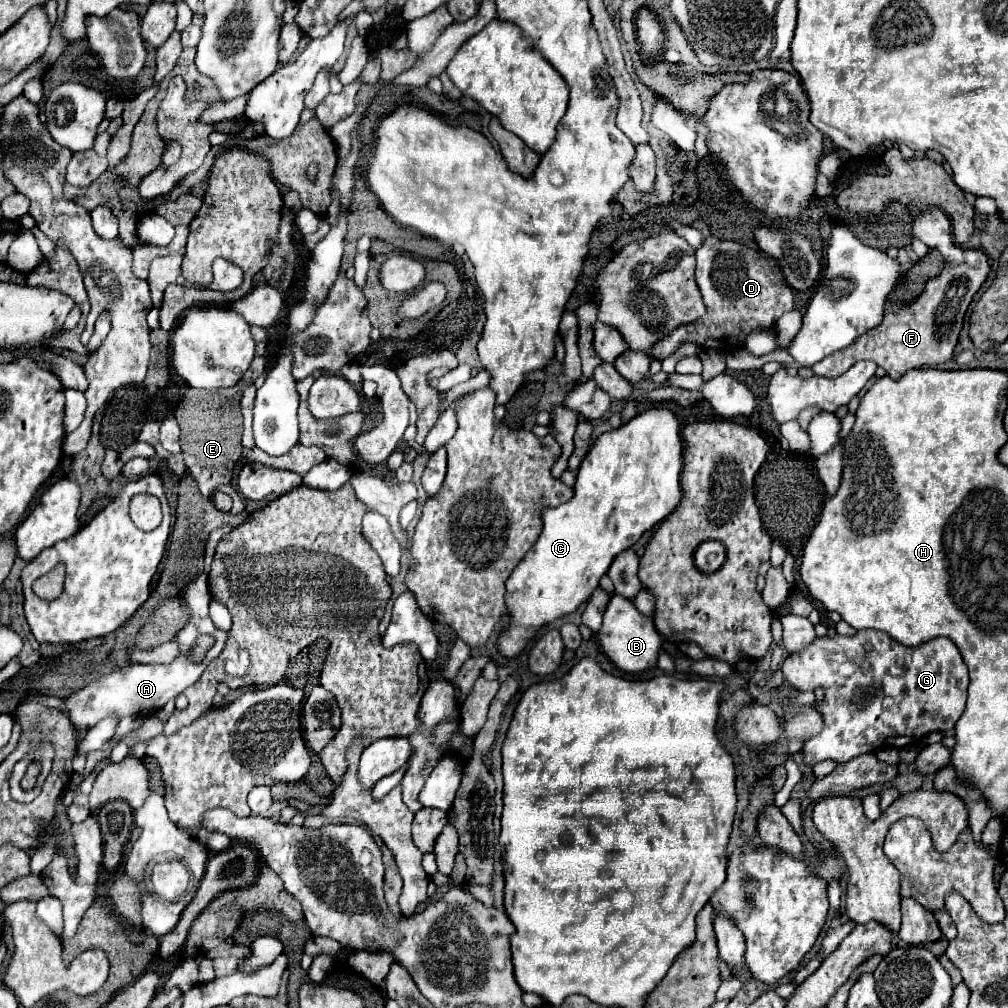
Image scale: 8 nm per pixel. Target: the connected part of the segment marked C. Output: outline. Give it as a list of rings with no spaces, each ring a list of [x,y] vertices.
[[[661,408],[645,410],[621,428],[605,432],[595,440],[593,448],[581,462],[573,500],[557,508],[541,510],[543,530],[533,548],[525,554],[525,558],[517,564],[517,568],[507,580],[505,604],[511,622],[501,630],[497,638],[497,650],[505,658],[517,658],[525,650],[527,642],[539,632],[539,628],[561,616],[575,612],[583,602],[587,602],[593,590],[599,586],[601,576],[609,570],[613,558],[619,552],[631,548],[647,530],[657,526],[661,520],[667,518],[669,512],[677,508],[682,498],[681,452],[683,442],[679,434],[679,422],[673,416],[673,412]]]

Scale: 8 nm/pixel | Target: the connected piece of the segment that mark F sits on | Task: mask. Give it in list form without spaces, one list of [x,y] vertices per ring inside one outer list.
[[[931,208],[921,218],[913,222],[913,236],[923,240],[929,248],[935,248],[945,258],[945,268],[937,278],[931,278],[925,284],[923,294],[911,304],[901,308],[897,314],[887,312],[885,320],[873,332],[857,338],[849,348],[827,356],[825,360],[813,364],[817,376],[837,378],[845,374],[859,360],[873,360],[877,366],[883,366],[893,380],[899,380],[911,368],[933,368],[947,362],[953,356],[957,336],[963,326],[963,316],[973,296],[987,280],[989,262],[981,250],[965,250],[953,244],[951,222],[947,214],[939,208]]]

